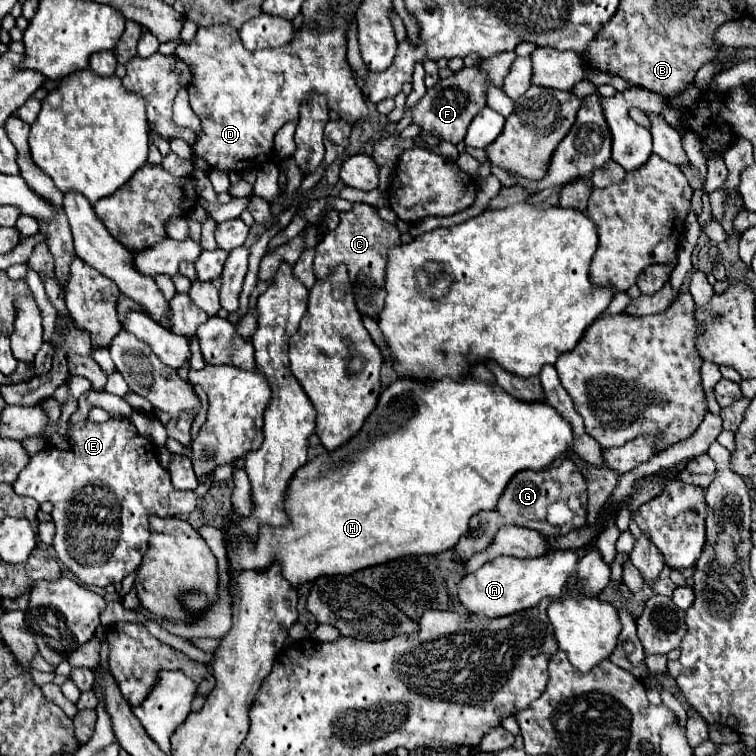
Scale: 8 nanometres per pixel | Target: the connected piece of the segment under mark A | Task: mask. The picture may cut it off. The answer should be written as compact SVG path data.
M553 550L543 558L511 558L499 556L485 562L477 572L467 574L457 584L459 602L471 614L483 614L487 618L501 618L519 610L527 610L539 604L541 598L559 598L565 590L569 574L577 568L577 554L573 550Z

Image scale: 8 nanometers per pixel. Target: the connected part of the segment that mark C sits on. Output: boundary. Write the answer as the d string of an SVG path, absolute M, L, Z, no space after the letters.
M355 202L351 210L340 213L339 228L325 234L317 244L317 256L313 262L313 270L317 280L325 280L329 270L337 264L347 264L351 286L355 288L355 302L361 314L367 314L377 320L377 314L383 310L385 304L385 264L387 264L387 250L391 246L399 246L401 232L395 224L389 224L379 218L377 210L369 204Z

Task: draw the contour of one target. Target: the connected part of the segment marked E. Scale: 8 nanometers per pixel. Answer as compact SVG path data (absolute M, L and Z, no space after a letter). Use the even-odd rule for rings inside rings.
M51 396L41 400L41 408L47 414L47 426L41 432L45 438L45 448L30 457L27 468L17 476L13 490L19 496L31 496L39 504L53 504L55 538L53 550L57 558L83 582L89 586L105 588L109 584L121 582L125 576L137 570L143 560L149 542L149 514L173 516L189 514L197 506L197 494L193 490L175 490L169 472L157 460L157 448L151 440L139 436L131 420L107 420L103 424L85 420L79 426L67 422L67 432L59 434L61 404Z

